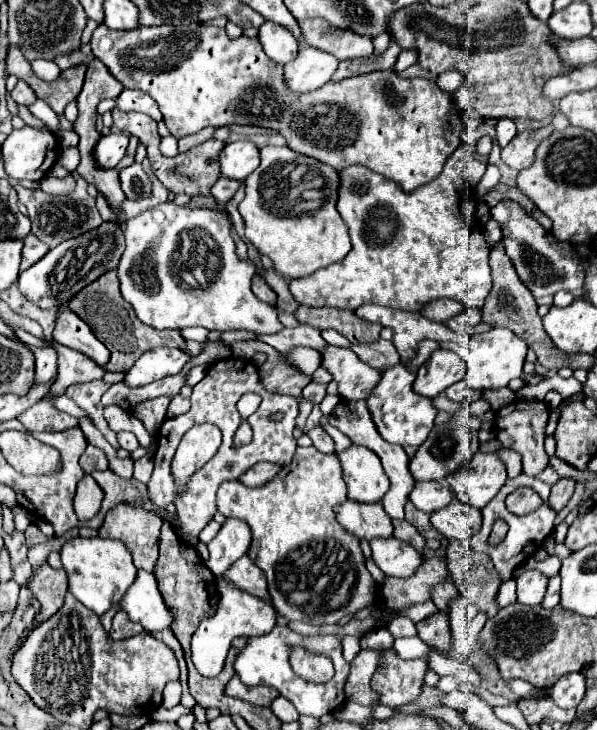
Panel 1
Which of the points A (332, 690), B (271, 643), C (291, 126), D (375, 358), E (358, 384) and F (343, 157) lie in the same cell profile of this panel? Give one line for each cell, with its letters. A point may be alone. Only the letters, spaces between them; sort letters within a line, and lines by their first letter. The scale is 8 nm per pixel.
A B
C F
D
E

